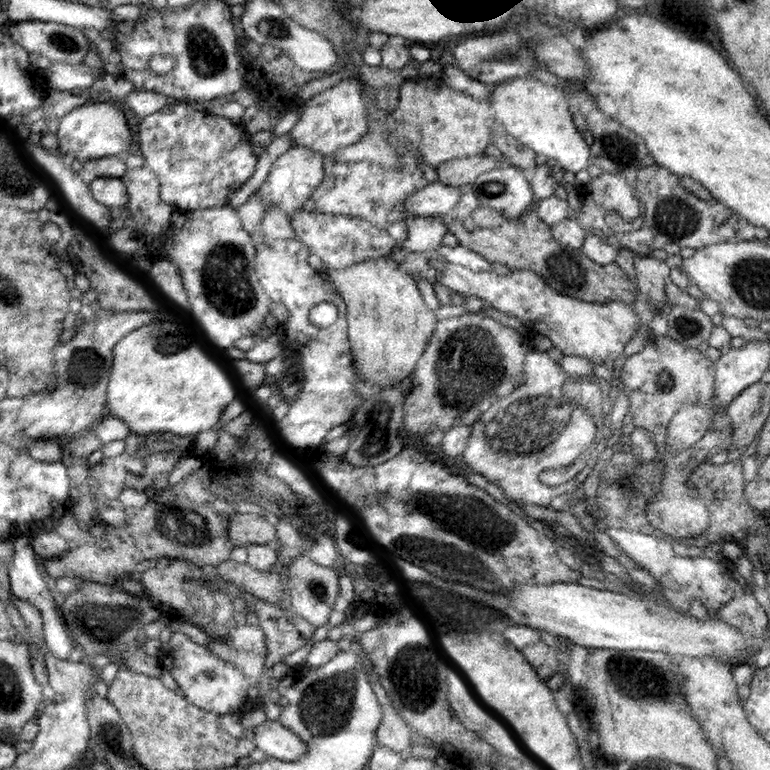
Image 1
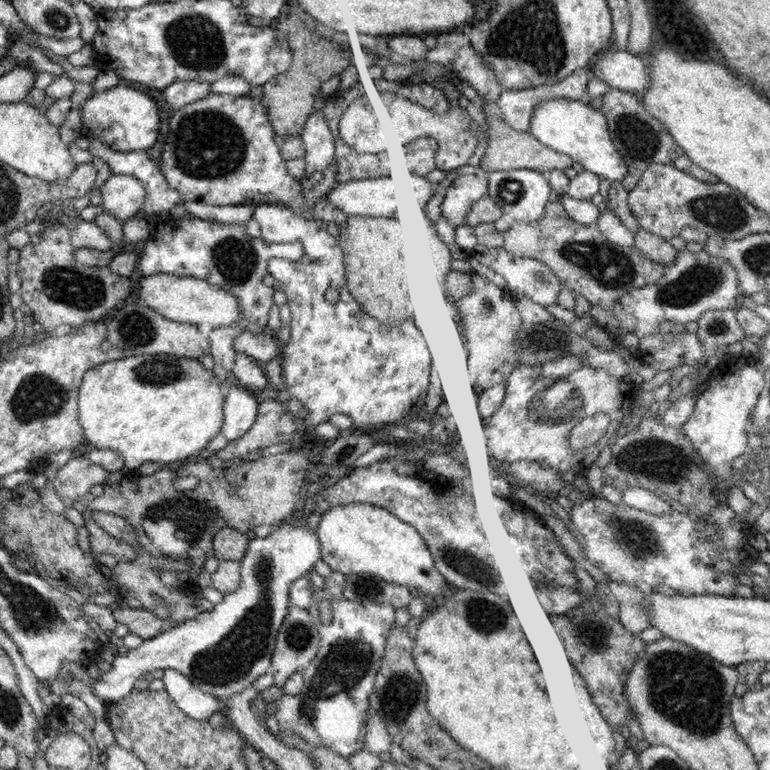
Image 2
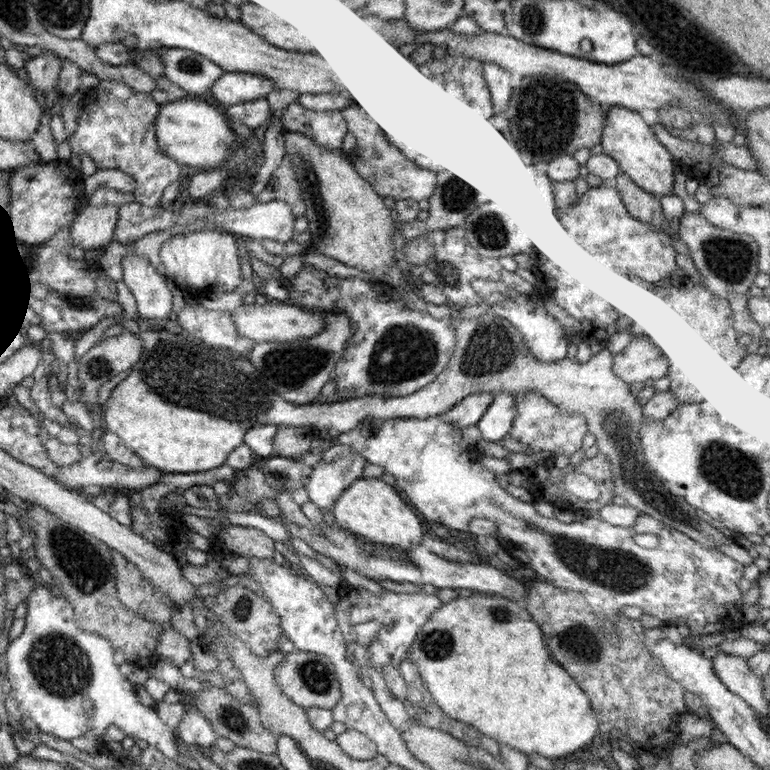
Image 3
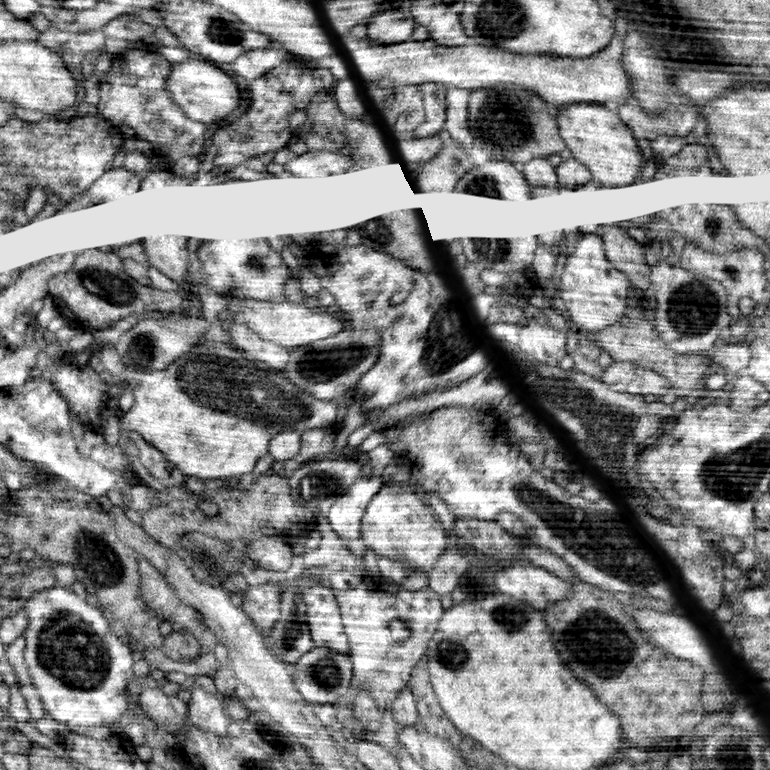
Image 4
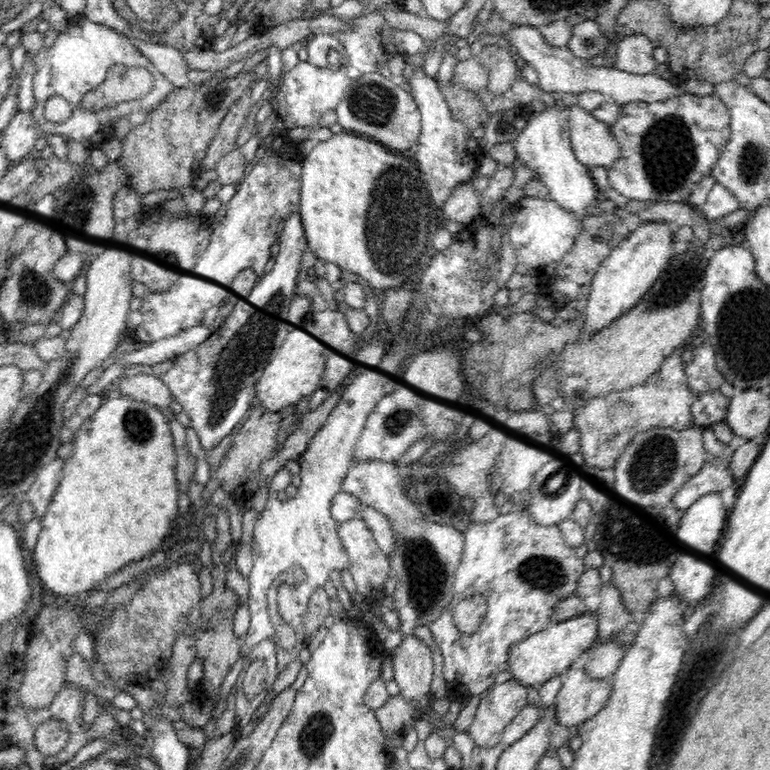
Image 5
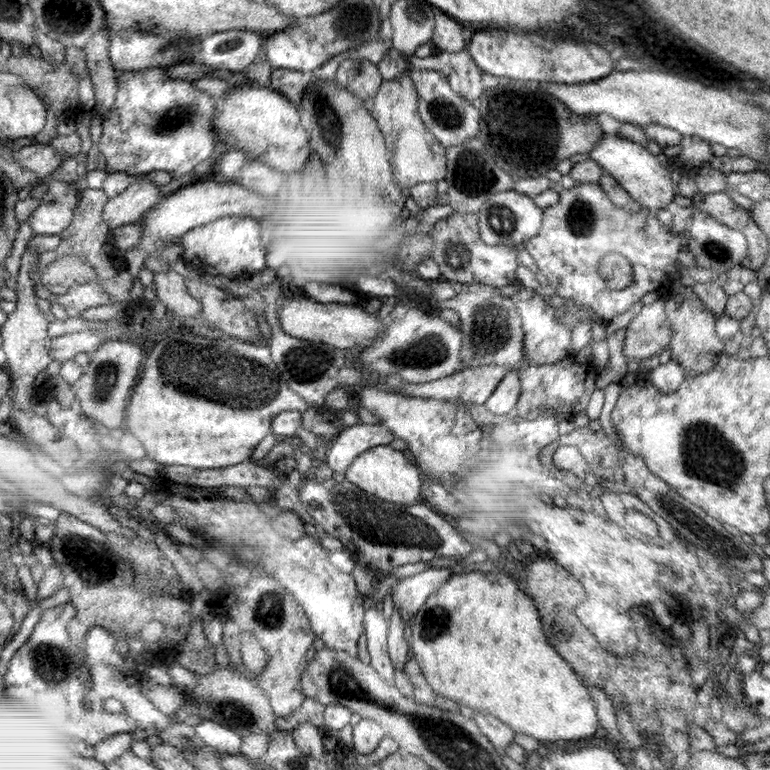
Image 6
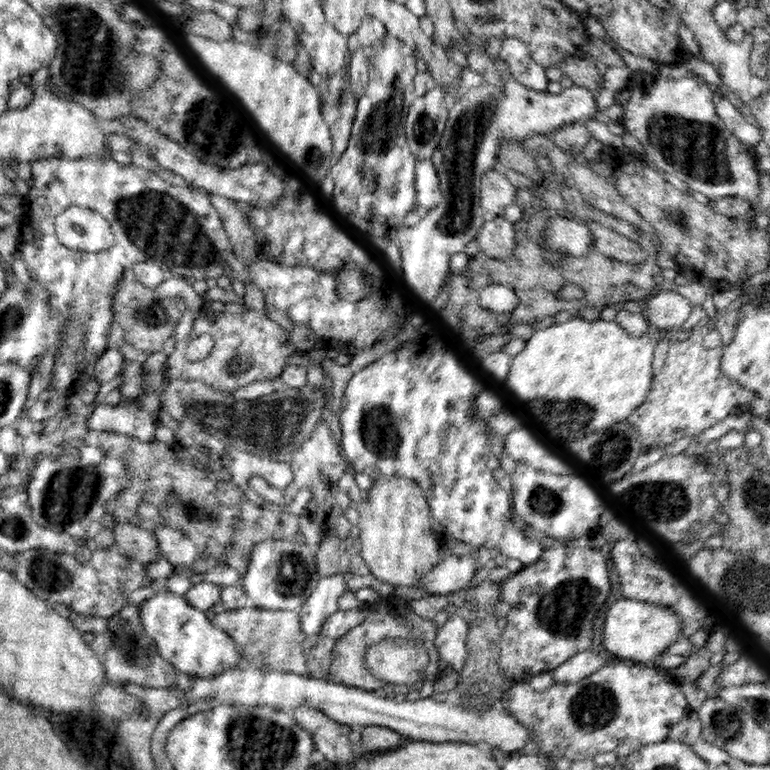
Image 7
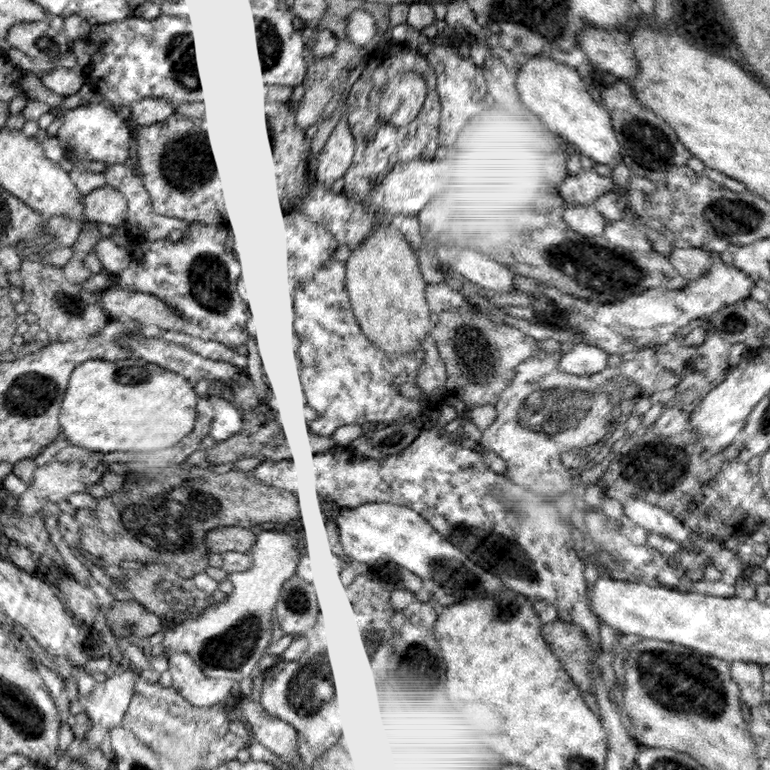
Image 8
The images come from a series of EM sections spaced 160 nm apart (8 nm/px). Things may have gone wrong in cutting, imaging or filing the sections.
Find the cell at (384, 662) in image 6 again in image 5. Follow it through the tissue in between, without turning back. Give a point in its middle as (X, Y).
(160, 351)

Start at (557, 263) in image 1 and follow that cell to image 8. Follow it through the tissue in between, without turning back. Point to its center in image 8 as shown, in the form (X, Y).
(536, 243)

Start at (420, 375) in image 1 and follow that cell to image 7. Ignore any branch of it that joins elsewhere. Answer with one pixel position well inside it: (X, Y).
(318, 464)

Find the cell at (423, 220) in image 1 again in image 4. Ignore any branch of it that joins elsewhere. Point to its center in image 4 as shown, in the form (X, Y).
(457, 117)

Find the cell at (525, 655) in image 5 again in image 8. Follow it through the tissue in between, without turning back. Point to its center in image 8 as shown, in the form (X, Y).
(555, 92)

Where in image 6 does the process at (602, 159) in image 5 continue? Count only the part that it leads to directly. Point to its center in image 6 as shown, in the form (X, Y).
(137, 201)

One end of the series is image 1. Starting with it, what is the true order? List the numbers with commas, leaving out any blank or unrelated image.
1, 8, 2, 7, 4, 3, 6, 5

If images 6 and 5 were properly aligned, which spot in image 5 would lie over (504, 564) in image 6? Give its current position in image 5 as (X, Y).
(187, 514)

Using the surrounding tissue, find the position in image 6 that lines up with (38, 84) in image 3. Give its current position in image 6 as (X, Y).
(46, 96)

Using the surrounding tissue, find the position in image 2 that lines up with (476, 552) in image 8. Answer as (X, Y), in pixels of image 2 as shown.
(451, 565)

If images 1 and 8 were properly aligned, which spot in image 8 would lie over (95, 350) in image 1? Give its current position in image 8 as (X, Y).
(48, 373)

